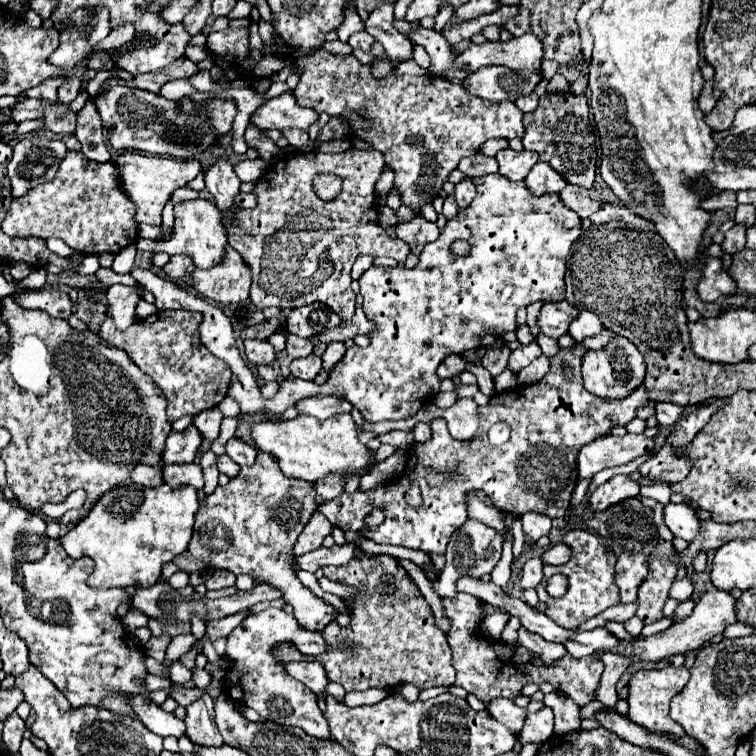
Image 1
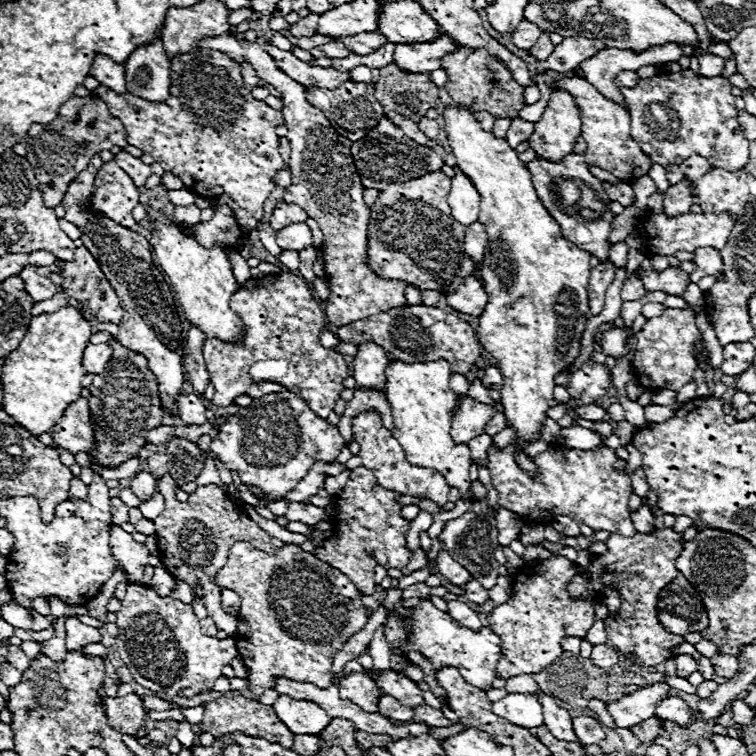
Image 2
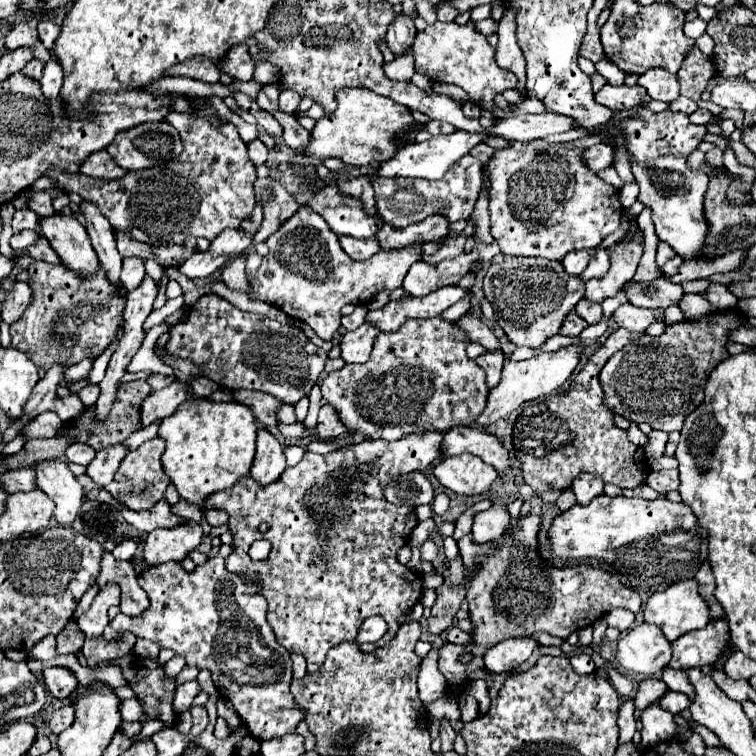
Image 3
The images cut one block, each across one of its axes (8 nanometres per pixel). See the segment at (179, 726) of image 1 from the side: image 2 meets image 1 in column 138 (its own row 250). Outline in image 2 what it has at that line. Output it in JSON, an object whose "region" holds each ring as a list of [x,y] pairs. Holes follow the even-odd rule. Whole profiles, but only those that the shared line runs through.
{"region":[[[700,248],[694,252],[694,262],[696,262],[696,272],[689,274],[691,282],[698,282],[704,276],[714,276],[722,272],[722,256],[720,250],[716,248]]]}

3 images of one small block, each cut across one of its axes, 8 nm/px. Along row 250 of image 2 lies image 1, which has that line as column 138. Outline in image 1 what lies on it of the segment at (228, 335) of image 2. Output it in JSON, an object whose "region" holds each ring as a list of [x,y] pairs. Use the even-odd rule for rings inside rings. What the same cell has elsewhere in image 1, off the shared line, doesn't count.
{"region":[[[124,152],[116,158],[120,188],[126,196],[136,204],[136,222],[138,224],[154,224],[160,226],[160,214],[164,204],[170,200],[172,192],[180,186],[186,186],[196,174],[202,172],[198,162],[190,160],[174,160],[174,158],[158,158],[158,156],[142,156],[138,152]]]}

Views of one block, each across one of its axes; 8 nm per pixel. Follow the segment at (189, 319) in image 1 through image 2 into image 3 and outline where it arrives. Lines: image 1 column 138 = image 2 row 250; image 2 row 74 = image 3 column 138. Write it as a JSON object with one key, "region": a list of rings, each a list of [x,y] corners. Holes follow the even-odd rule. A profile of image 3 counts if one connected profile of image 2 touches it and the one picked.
{"region":[[[124,258],[122,262],[122,274],[120,274],[120,282],[122,286],[130,292],[132,288],[140,286],[140,280],[144,280],[146,272],[144,272],[144,262],[140,258]]]}

